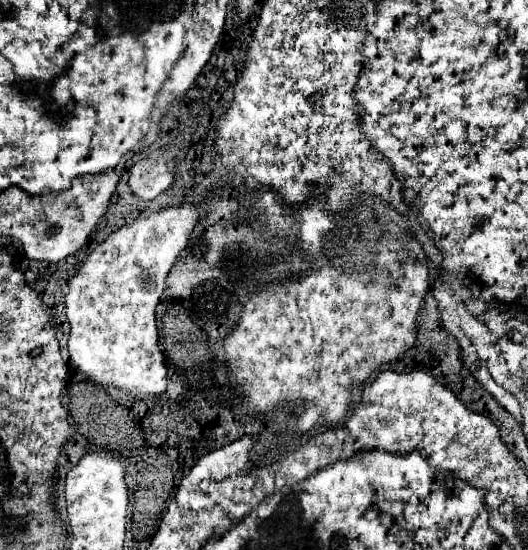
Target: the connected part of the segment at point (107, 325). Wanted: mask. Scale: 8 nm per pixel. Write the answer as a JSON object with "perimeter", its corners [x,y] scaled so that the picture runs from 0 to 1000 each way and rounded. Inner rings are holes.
{"perimeter":[[[343,365],[335,376],[316,376],[282,395],[256,398],[244,409],[214,420],[195,442],[188,442],[161,482],[131,511],[131,533],[123,547],[131,584],[131,653],[134,664],[153,671],[180,700],[229,707],[256,725],[282,725],[316,711],[316,667],[301,629],[295,562],[313,525],[313,504],[339,460],[350,453],[358,427],[384,395],[384,384],[369,380],[366,369]]]}

